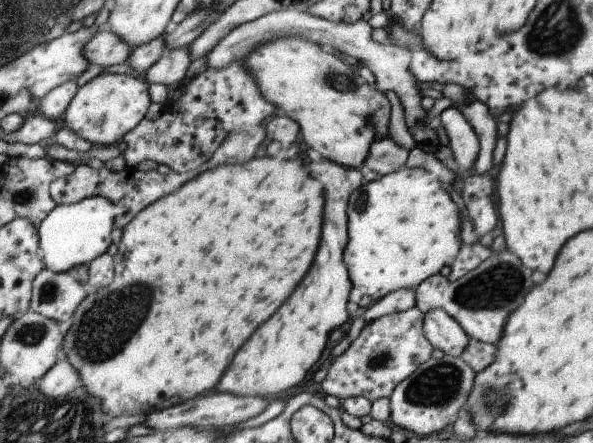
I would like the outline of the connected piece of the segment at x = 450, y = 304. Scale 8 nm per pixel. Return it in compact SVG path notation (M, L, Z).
M509 250L491 253L479 267L455 281L448 282L441 297L443 309L459 323L469 338L496 344L507 325L505 317L523 303L523 297L533 287L531 269L527 269L517 255Z

